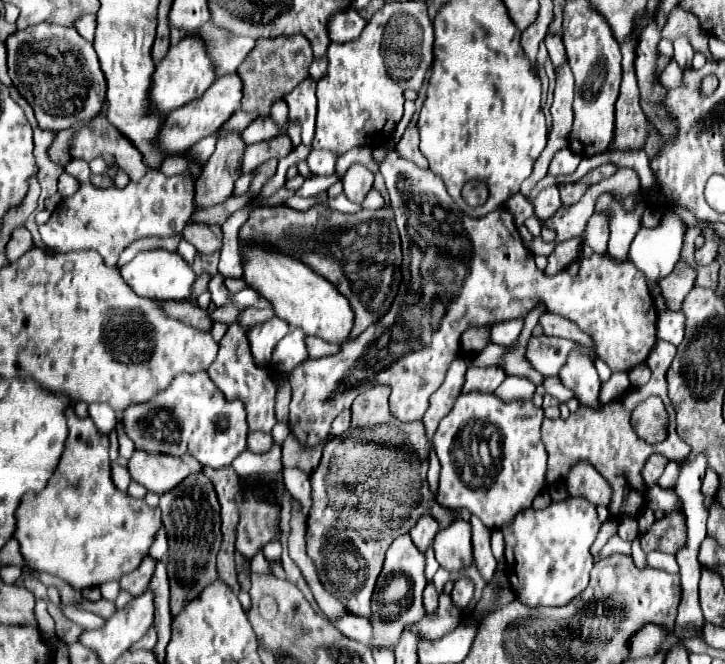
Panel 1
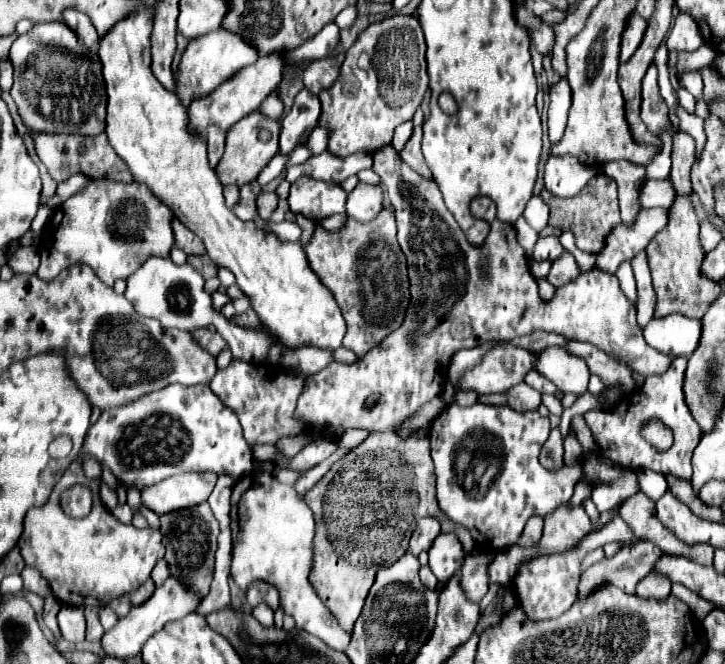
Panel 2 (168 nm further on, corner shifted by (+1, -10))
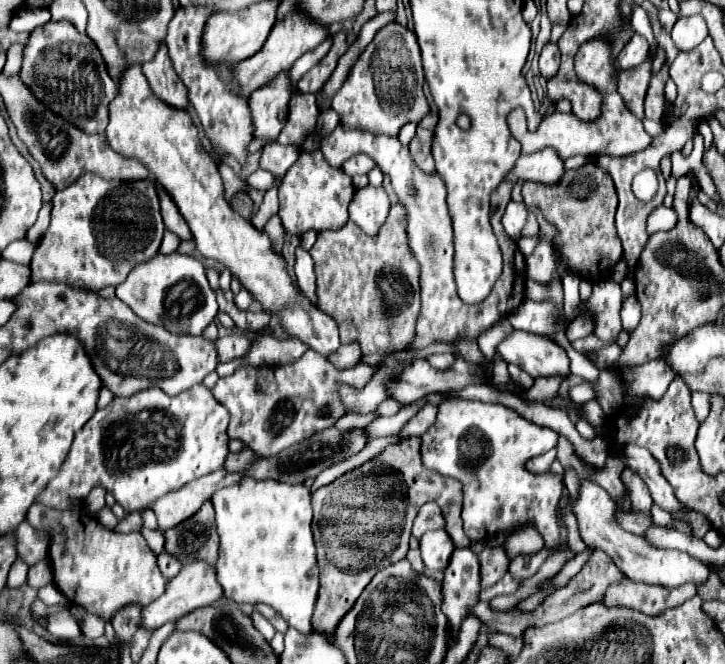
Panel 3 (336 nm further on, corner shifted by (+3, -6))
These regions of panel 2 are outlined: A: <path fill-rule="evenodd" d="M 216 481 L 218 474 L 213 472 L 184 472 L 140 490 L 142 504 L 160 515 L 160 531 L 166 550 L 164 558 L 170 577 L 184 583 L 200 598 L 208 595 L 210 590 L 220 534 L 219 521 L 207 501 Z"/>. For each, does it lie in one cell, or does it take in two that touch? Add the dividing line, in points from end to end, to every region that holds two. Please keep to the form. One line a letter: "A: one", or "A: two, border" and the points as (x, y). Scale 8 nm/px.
A: two, border (206, 501), (199, 502), (193, 506), (164, 512), (160, 515)

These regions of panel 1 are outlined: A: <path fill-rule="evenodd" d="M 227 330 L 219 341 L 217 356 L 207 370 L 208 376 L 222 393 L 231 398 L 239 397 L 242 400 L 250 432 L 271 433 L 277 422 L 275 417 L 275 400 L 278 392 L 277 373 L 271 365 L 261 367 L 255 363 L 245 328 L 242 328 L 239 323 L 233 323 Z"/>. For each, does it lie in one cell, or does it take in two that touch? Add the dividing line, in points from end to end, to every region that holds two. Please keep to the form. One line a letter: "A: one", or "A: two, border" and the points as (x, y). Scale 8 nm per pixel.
A: one

